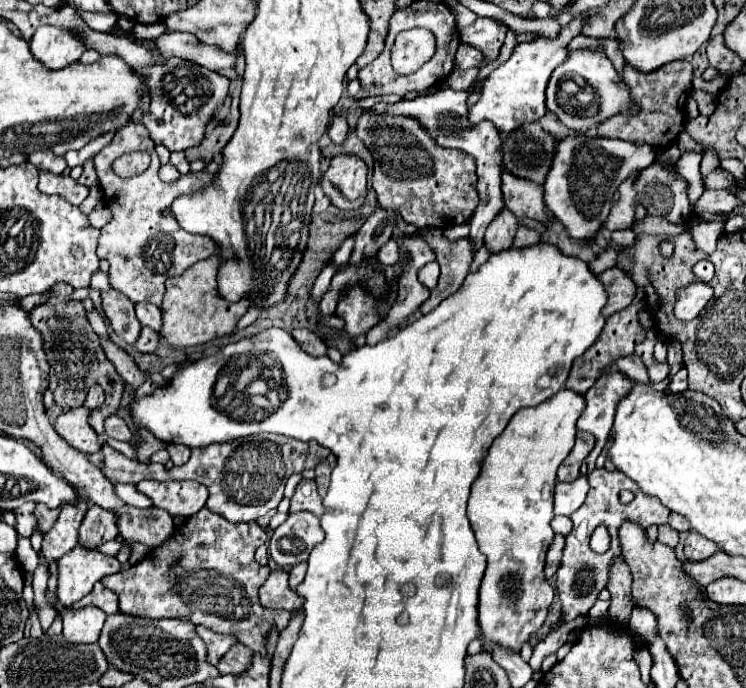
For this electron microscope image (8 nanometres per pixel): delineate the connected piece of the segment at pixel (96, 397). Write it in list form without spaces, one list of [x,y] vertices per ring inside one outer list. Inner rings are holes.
[[[93,386],[89,390],[87,400],[83,402],[83,406],[79,408],[71,408],[69,412],[61,414],[55,422],[55,430],[57,434],[73,448],[81,450],[81,452],[99,452],[101,450],[101,442],[97,432],[91,428],[89,424],[89,416],[95,408],[99,408],[105,402],[103,390],[101,386]]]

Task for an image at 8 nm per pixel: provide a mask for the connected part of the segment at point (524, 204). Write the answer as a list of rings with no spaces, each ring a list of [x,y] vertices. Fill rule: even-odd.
[[[503,170],[503,198],[505,206],[517,214],[517,218],[531,218],[537,222],[543,222],[547,218],[545,202],[543,202],[543,186],[537,182],[523,180],[509,170]]]

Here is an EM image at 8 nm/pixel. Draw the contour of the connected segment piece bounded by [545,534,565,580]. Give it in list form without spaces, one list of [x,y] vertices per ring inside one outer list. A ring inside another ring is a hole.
[[[555,534],[553,538],[553,544],[547,552],[547,558],[545,558],[545,578],[551,580],[557,572],[557,566],[561,562],[561,552],[563,552],[563,544],[565,544],[565,538],[561,534]]]

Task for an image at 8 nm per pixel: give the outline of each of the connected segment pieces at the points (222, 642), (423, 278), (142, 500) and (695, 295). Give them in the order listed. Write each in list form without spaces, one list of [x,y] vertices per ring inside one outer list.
[[[201,626],[195,628],[197,636],[205,642],[205,648],[207,648],[207,662],[211,664],[217,664],[217,658],[221,658],[221,654],[225,654],[225,650],[229,646],[233,646],[233,642],[237,642],[235,638],[229,638],[225,634],[213,634],[211,630],[205,630]]]
[[[437,262],[425,264],[425,266],[419,270],[417,278],[419,278],[419,282],[421,282],[427,290],[433,290],[433,288],[437,286],[437,278],[439,278],[439,266],[437,266]]]
[[[117,484],[117,486],[115,486],[115,492],[117,492],[117,496],[119,496],[123,502],[127,502],[127,504],[131,504],[131,506],[135,506],[135,508],[149,508],[149,506],[151,506],[149,498],[145,498],[143,494],[139,494],[139,492],[135,490],[135,484]]]
[[[693,282],[691,286],[677,292],[675,302],[675,316],[679,320],[693,320],[699,316],[699,312],[705,308],[709,298],[713,296],[713,290],[709,284]]]

